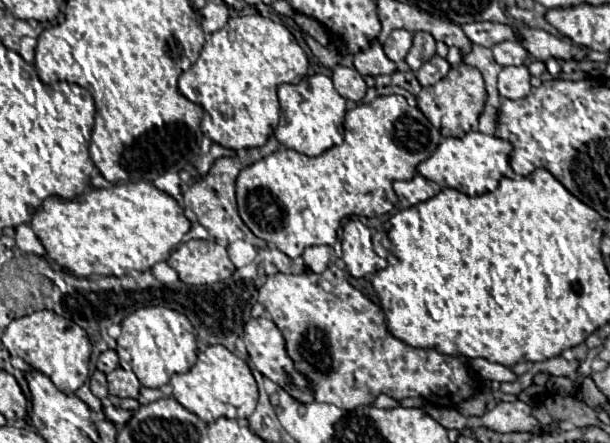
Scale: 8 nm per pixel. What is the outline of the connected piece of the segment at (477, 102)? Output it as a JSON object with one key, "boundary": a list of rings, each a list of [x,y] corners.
{"boundary":[[[459,64],[449,70],[447,78],[439,80],[433,86],[423,88],[417,94],[417,106],[443,136],[463,138],[467,132],[475,130],[475,122],[483,110],[485,98],[487,98],[487,94],[485,94],[483,76],[479,74],[479,70],[475,70],[473,66]]]}

